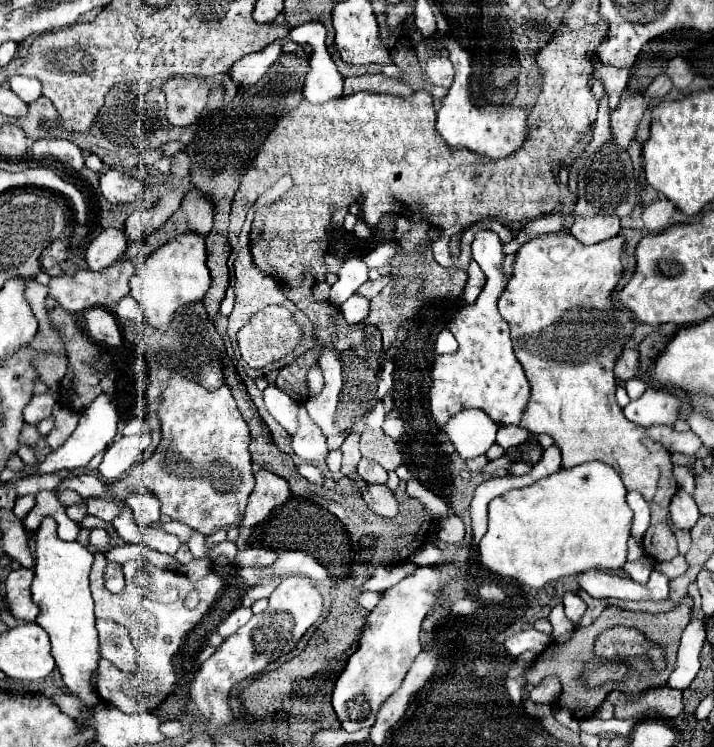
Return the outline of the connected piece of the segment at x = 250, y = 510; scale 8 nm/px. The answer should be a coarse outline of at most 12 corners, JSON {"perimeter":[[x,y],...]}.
{"perimeter":[[267,469],[257,485],[241,521],[253,527],[291,497],[289,483]]}

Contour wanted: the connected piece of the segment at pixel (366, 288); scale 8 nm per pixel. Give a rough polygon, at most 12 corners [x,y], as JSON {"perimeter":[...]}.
{"perimeter":[[389,275],[379,281],[367,281],[357,289],[357,293],[373,299],[381,293],[387,283]]}

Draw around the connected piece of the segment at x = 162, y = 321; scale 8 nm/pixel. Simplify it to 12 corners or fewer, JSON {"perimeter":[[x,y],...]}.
{"perimeter":[[181,233],[137,267],[130,295],[165,329],[211,285],[203,237]]}

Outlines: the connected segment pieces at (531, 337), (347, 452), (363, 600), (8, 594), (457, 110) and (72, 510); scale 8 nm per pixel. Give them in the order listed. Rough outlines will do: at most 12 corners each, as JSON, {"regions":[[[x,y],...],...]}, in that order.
{"regions":[[[545,233],[497,307],[531,385],[521,427],[601,461],[679,555],[671,453],[615,401],[633,315],[621,235]],[[341,445],[343,475],[355,473],[361,453],[357,445]],[[365,591],[359,595],[359,603],[365,609],[375,609],[383,593]],[[31,569],[11,571],[5,579],[9,613],[35,621],[39,609],[31,601]],[[453,81],[437,131],[491,159],[521,149],[531,111],[479,111]],[[85,501],[67,509],[75,523],[81,523],[87,515]]]}

